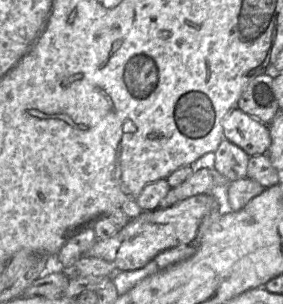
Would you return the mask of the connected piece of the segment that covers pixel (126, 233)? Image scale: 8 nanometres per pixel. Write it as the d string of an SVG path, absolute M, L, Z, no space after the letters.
M198 194L166 208L143 211L114 236L97 240L84 256L103 259L113 264L116 272L140 269L164 250L195 243L201 219L212 203L212 195Z

